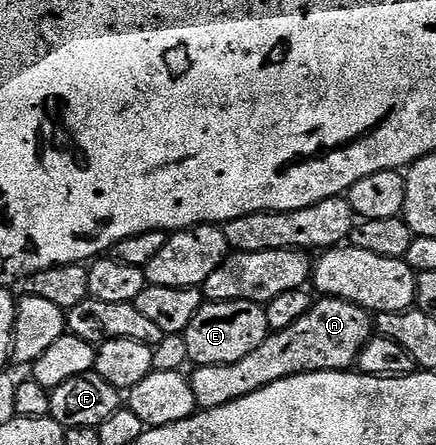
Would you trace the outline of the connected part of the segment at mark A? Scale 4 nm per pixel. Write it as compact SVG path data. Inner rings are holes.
M321 297L295 325L275 331L247 357L227 365L194 366L189 375L191 393L202 411L219 409L231 401L239 401L275 381L312 371L347 371L356 364L361 350L375 334L375 319L359 305L342 299Z

